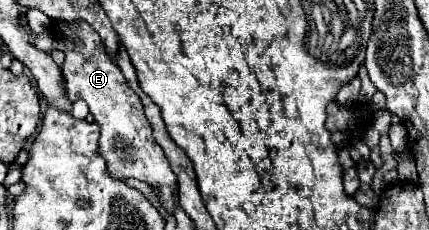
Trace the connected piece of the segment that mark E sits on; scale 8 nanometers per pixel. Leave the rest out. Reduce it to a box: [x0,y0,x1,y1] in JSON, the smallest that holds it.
[57,20,177,214]

